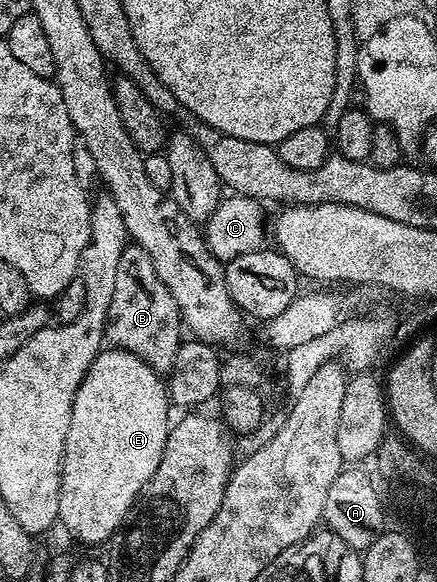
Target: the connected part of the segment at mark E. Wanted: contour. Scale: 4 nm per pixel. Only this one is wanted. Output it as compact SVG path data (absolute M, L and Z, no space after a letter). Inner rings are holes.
M112 346L97 353L73 399L71 426L67 430L61 463L57 515L60 527L65 527L75 539L85 544L109 542L120 533L165 453L171 427L169 408L171 401L166 381L147 366L143 358Z

